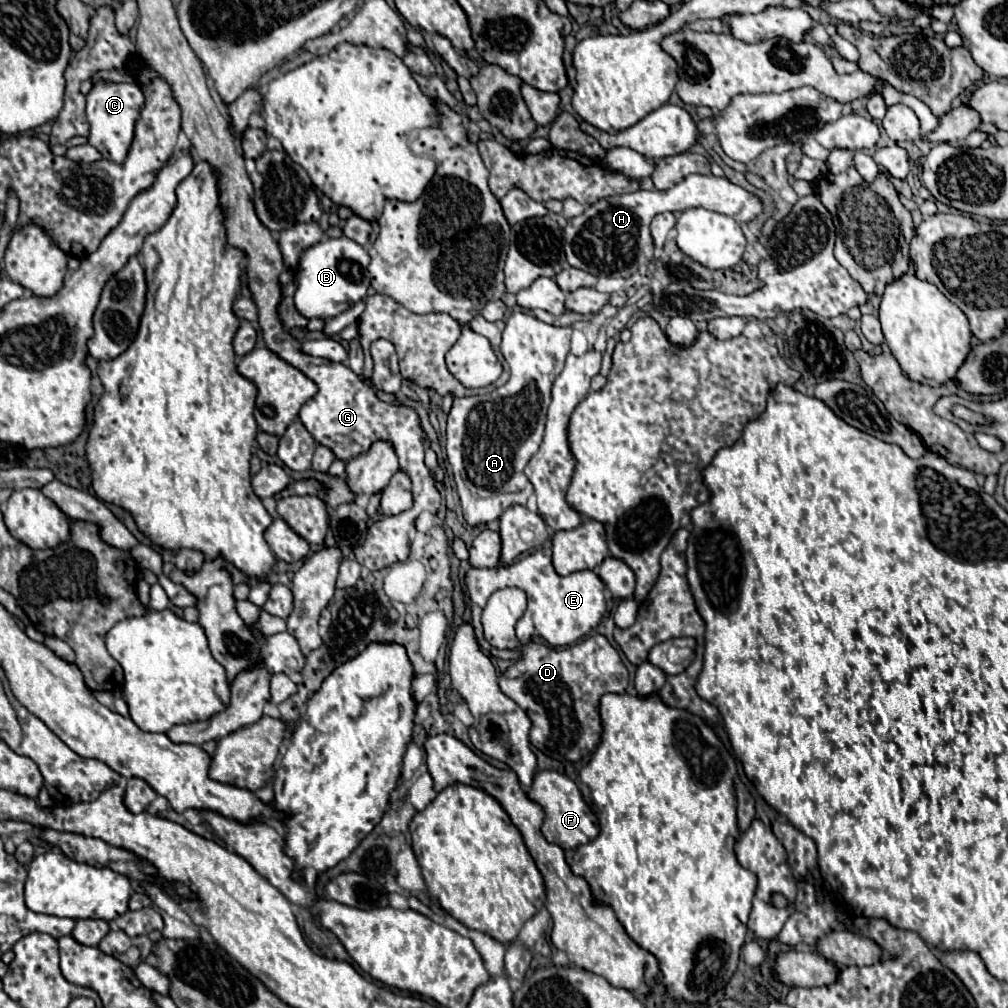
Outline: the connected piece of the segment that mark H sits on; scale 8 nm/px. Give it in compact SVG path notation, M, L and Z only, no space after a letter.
M689 174L669 190L637 190L631 194L609 196L591 204L581 216L567 222L567 242L565 254L573 268L585 270L593 276L631 276L641 264L649 264L653 258L653 240L649 234L651 220L661 212L683 212L687 208L703 206L713 212L727 214L739 224L747 224L757 218L763 210L761 198L753 192L733 184L727 178L717 178L713 174Z

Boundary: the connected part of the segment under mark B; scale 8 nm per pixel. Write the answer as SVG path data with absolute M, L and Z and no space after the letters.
M341 236L341 238L327 238L319 244L303 250L297 274L295 274L295 308L305 318L319 318L329 320L339 316L341 312L349 310L355 302L367 296L369 286L369 266L371 258L363 246L357 242Z

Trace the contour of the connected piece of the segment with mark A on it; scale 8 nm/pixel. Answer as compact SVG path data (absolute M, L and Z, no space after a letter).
M513 310L501 342L501 354L511 366L511 378L491 394L455 398L447 420L447 460L453 466L457 494L469 526L493 522L509 506L525 504L527 496L531 496L533 486L523 468L543 440L551 384L565 366L571 334L573 328L557 328Z

